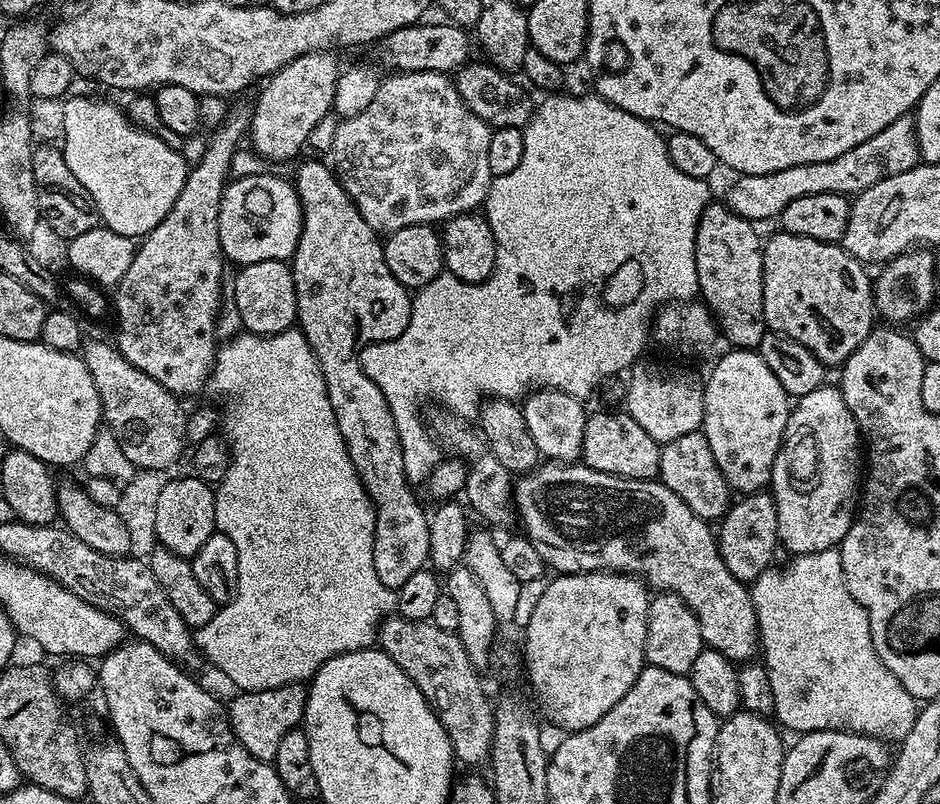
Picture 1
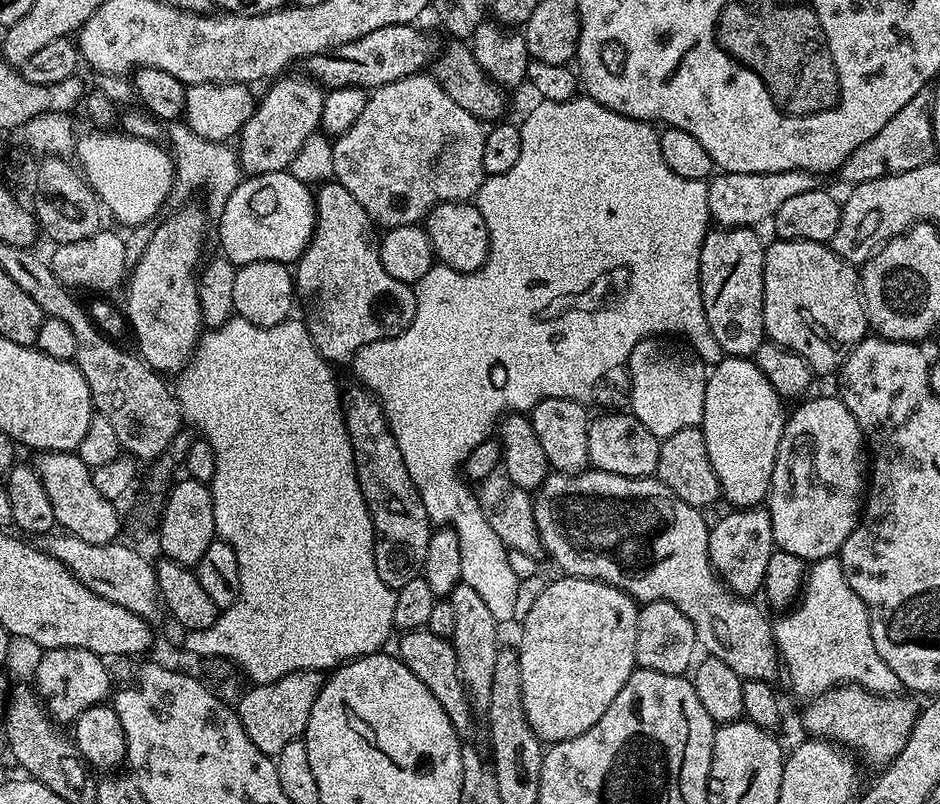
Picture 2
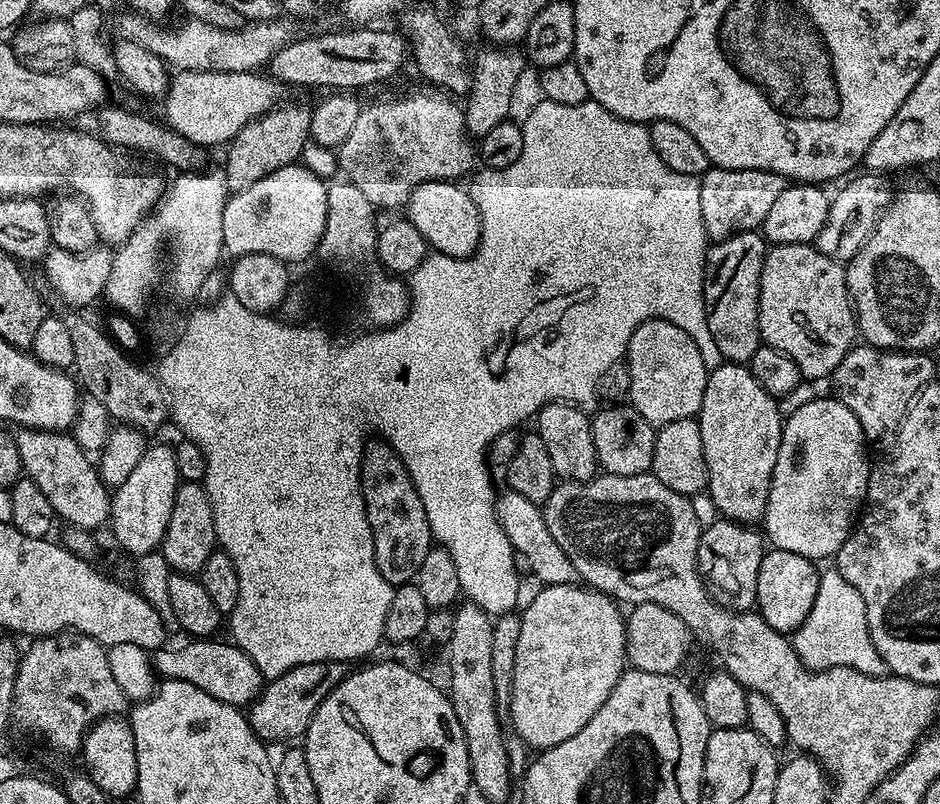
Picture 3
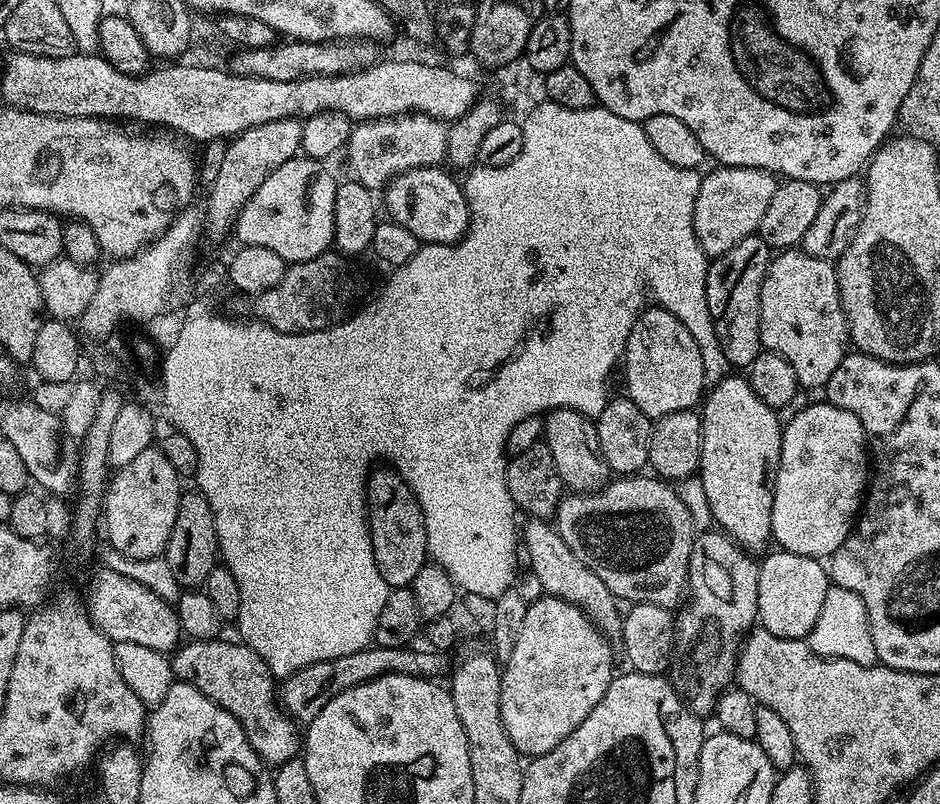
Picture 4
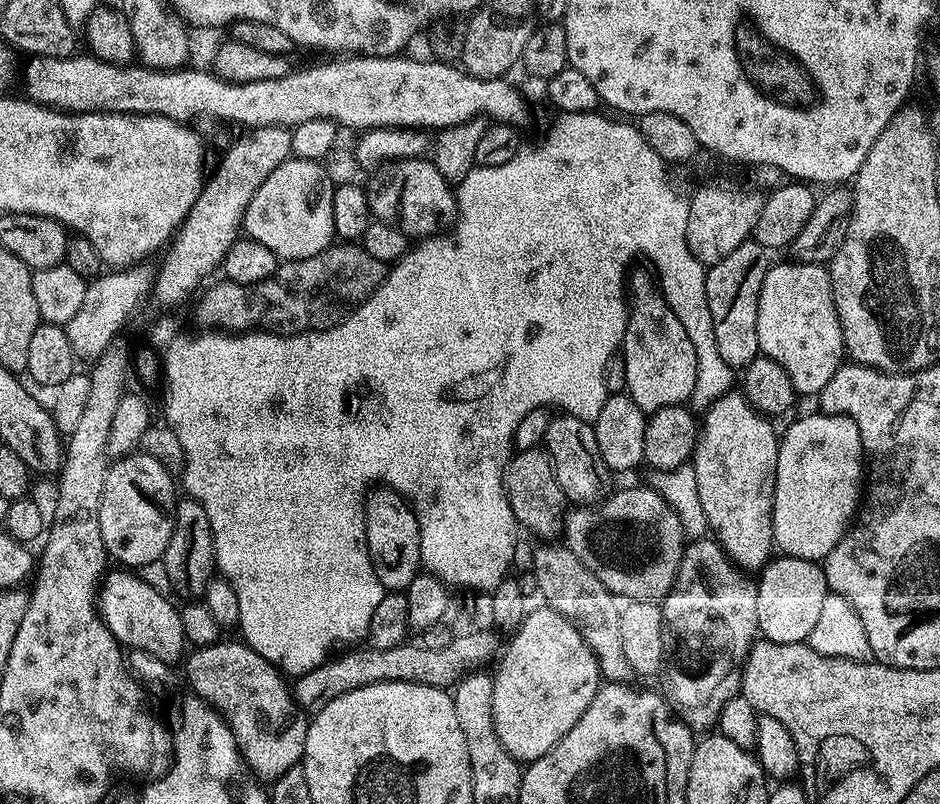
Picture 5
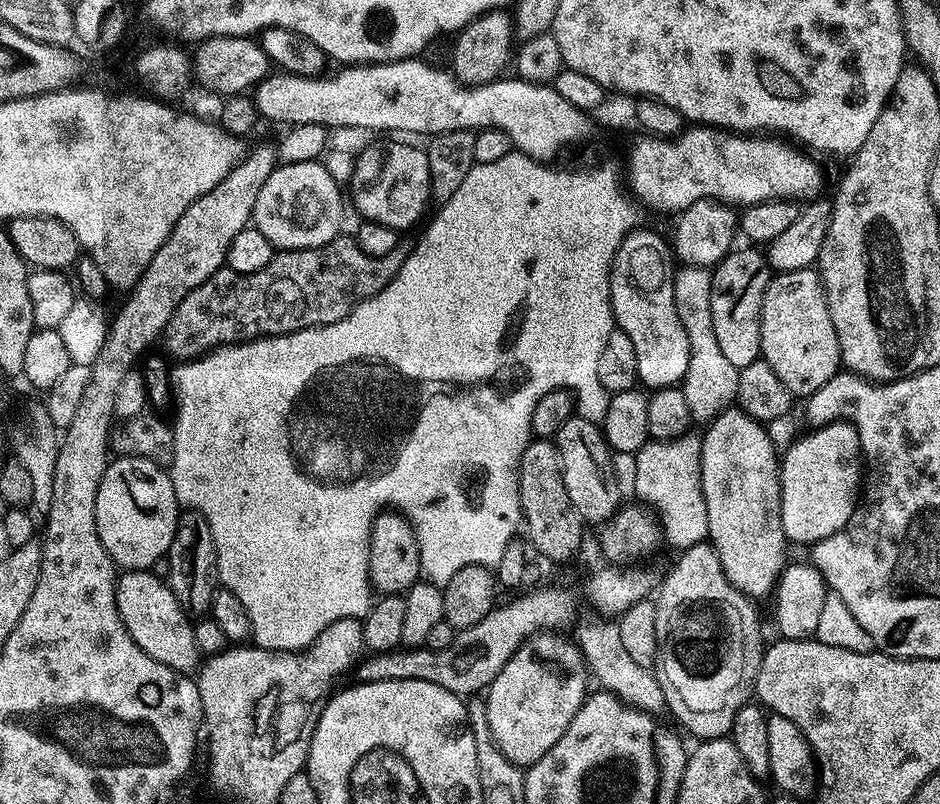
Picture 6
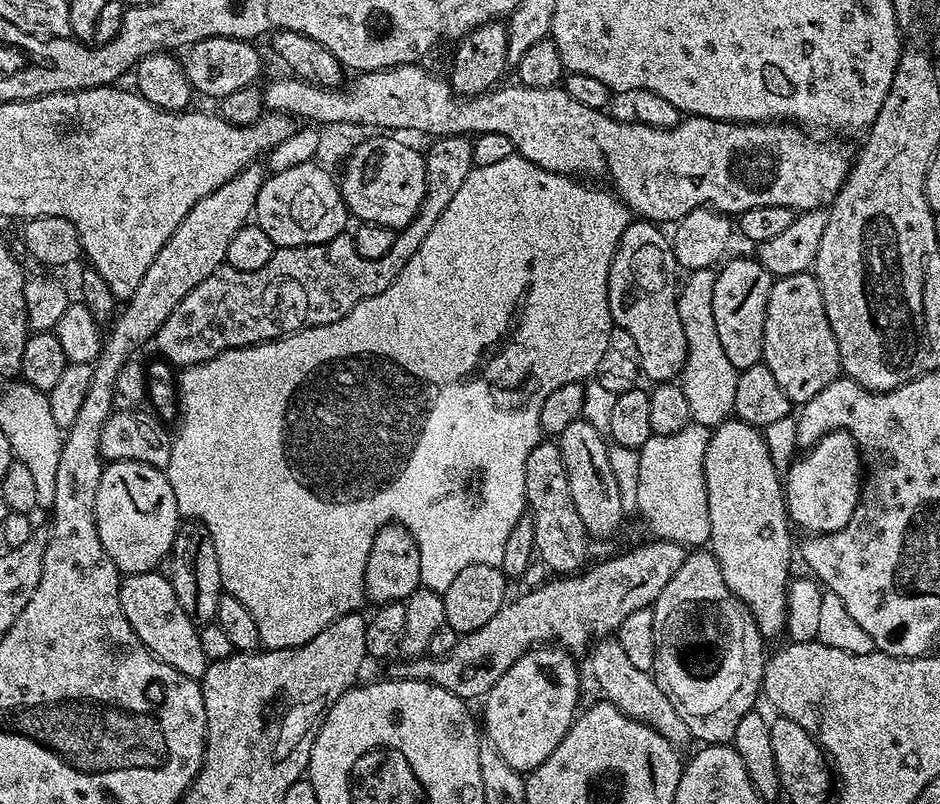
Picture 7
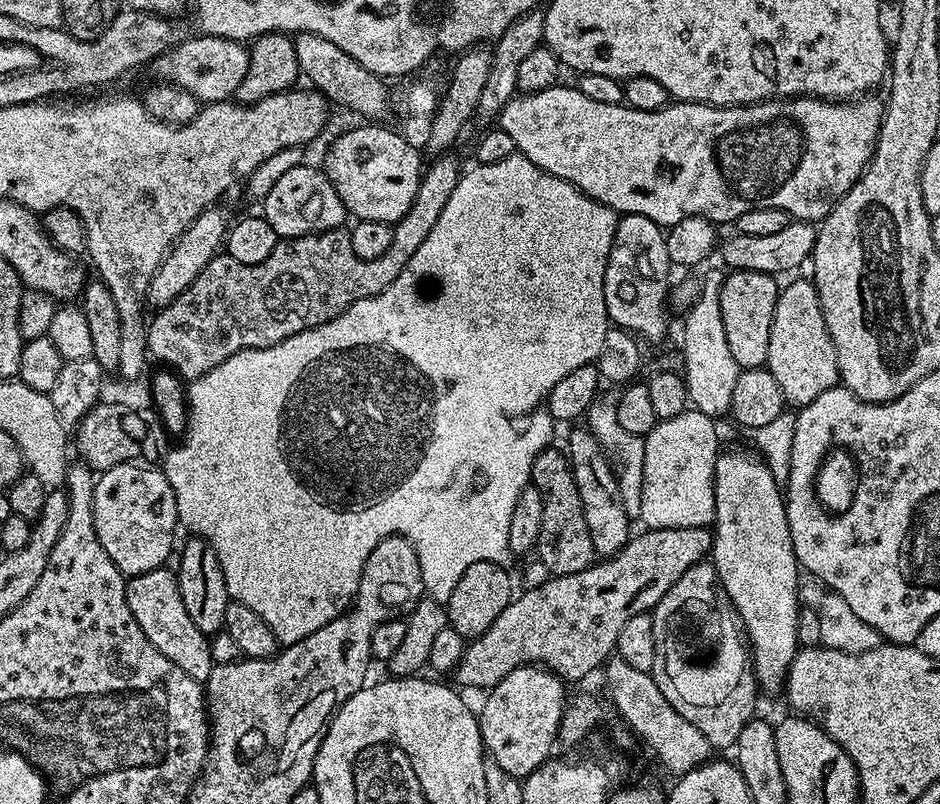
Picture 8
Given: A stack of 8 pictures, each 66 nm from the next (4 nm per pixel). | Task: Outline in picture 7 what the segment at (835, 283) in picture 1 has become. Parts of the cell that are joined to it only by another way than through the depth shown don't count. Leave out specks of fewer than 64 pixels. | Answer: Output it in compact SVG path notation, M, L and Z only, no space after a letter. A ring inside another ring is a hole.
M811 271L782 276L773 283L766 302L762 363L774 374L786 398L796 406L826 390L841 375L838 342L826 318L822 290Z

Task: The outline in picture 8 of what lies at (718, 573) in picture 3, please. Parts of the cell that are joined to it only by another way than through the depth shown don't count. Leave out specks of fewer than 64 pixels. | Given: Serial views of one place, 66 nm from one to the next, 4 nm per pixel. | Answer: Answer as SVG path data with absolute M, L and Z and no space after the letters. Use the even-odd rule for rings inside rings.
M701 562L690 566L690 570L686 570L686 574L682 574L682 578L678 578L678 582L666 590L650 615L654 622L654 666L651 674L658 690L666 694L666 702L670 702L670 706L674 706L674 710L678 710L686 722L694 722L694 726L702 730L713 749L731 749L738 734L742 734L742 726L757 715L758 685L740 615L720 584L715 564Z

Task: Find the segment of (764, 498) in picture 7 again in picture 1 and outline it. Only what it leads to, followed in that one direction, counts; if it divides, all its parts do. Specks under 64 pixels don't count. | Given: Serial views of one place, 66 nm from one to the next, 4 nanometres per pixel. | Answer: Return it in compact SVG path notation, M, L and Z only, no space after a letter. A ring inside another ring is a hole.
M728 350L713 366L704 384L702 431L733 493L751 494L771 485L772 467L784 441L789 411L788 392L774 378L770 366L762 362L759 351Z

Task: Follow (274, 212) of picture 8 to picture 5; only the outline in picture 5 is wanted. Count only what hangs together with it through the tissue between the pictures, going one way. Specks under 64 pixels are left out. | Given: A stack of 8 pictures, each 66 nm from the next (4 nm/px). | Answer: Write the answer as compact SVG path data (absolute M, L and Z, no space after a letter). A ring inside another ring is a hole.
M290 158L258 186L258 194L250 202L250 206L244 215L242 225L247 239L262 242L262 246L267 246L269 250L274 250L274 254L281 261L301 260L310 258L322 250L326 250L328 245L333 243L336 236L334 226L334 183L325 171L325 165L315 160L301 160Z

